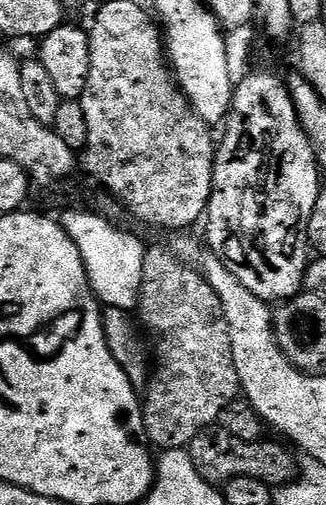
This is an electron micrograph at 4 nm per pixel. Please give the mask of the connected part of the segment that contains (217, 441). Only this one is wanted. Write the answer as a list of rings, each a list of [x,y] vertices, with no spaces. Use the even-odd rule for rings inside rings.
[[[210,428],[195,436],[195,440],[187,449],[189,458],[195,464],[195,472],[199,472],[205,482],[224,484],[232,478],[251,476],[263,480],[271,487],[280,488],[298,477],[299,462],[296,457],[293,459],[294,451],[288,445],[280,441],[269,441],[248,442],[239,440],[239,436],[231,436],[231,432],[226,430]]]

